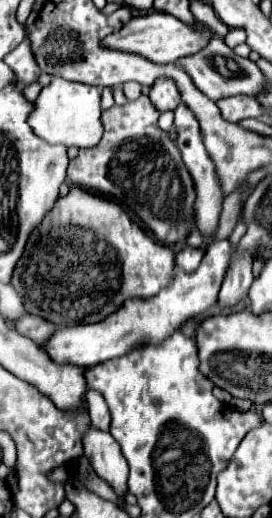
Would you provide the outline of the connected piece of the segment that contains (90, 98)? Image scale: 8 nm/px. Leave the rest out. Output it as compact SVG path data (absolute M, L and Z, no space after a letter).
M55 78L39 92L35 100L35 108L27 122L39 138L51 144L91 148L99 144L103 136L103 126L101 126L99 116L101 116L101 96L97 88L85 86L79 82L67 82L63 78Z

